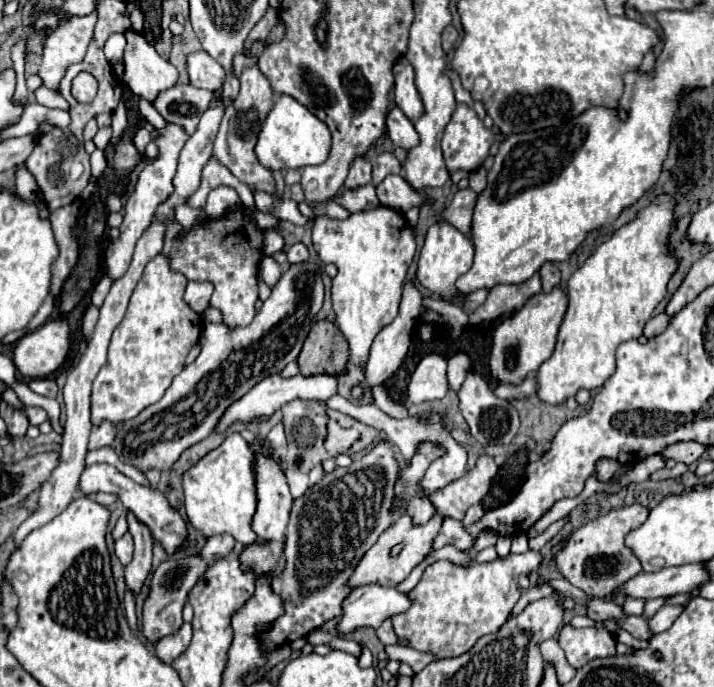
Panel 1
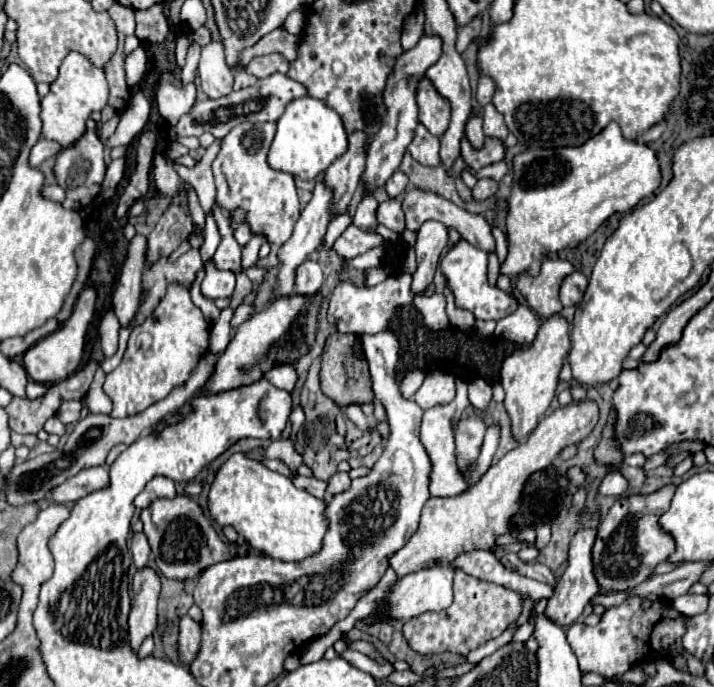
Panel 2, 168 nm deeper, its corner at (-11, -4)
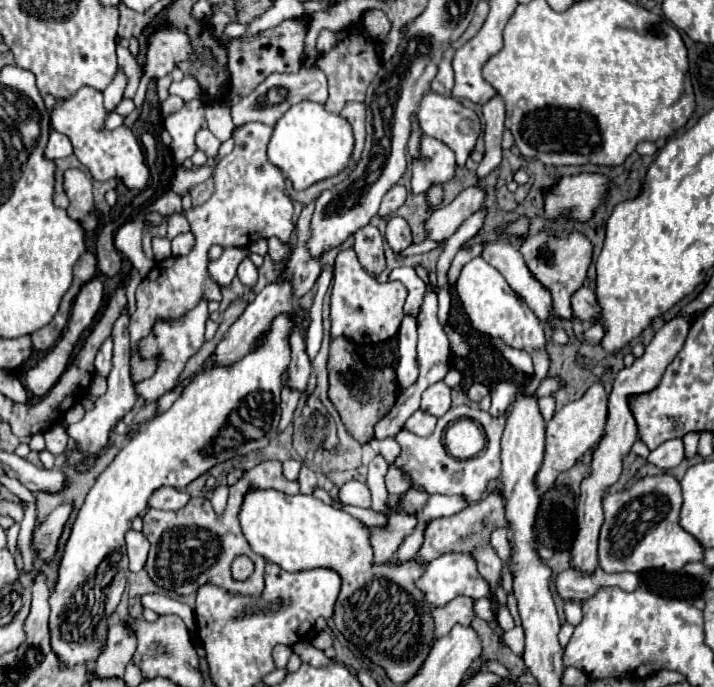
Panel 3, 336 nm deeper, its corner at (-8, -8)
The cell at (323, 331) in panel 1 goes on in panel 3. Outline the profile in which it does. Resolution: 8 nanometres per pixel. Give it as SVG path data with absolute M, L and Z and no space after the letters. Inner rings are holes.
M335 338L329 350L329 400L337 408L349 434L361 444L373 438L373 426L381 416L385 416L397 398L397 378L393 368L373 368L367 366L355 352L355 344L345 338Z

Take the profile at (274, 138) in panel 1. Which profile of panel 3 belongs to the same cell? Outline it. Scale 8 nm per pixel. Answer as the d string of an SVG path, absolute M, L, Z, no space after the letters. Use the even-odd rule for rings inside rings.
M303 101L291 106L275 124L273 136L267 146L267 158L277 166L291 182L295 190L305 190L311 184L339 174L353 152L353 132L349 122L337 114L331 114L323 104Z

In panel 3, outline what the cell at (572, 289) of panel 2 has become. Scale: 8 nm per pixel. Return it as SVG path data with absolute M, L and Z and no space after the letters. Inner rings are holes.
M585 286L575 290L571 296L571 310L573 310L573 316L579 320L597 320L599 308L597 308L595 292Z

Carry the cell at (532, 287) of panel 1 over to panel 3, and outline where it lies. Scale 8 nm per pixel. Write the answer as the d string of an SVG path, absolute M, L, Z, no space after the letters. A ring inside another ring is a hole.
M539 232L537 236L529 236L521 244L521 254L531 276L541 282L551 292L551 306L557 318L571 318L569 296L583 284L587 276L587 268L591 264L593 246L583 234L569 234L567 238L555 238L549 232Z

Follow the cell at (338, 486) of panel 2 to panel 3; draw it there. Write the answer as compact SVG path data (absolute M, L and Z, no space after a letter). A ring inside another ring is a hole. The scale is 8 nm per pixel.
M351 480L345 482L339 488L339 500L343 504L353 504L353 506L361 506L361 508L369 508L371 506L371 492L367 488L367 484Z

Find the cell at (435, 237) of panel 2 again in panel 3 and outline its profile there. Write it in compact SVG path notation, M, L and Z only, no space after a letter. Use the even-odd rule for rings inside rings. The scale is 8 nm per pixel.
M473 186L463 190L449 206L435 208L425 220L425 236L429 240L447 242L455 234L455 230L479 210L483 198L485 192L479 186Z

